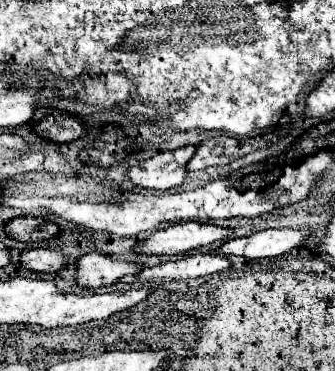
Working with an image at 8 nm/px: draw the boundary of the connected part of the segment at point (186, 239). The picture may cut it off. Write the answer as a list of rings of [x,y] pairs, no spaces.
[[[175,223],[155,231],[151,237],[133,247],[133,253],[145,255],[183,255],[229,237],[229,229],[203,223]]]

